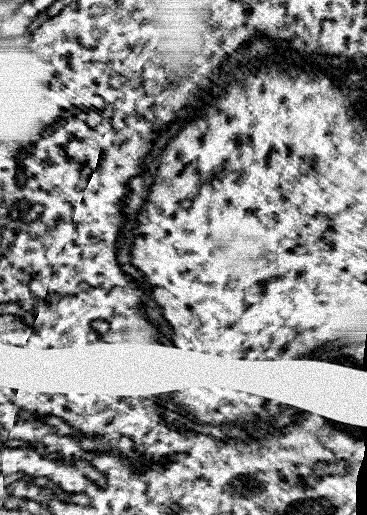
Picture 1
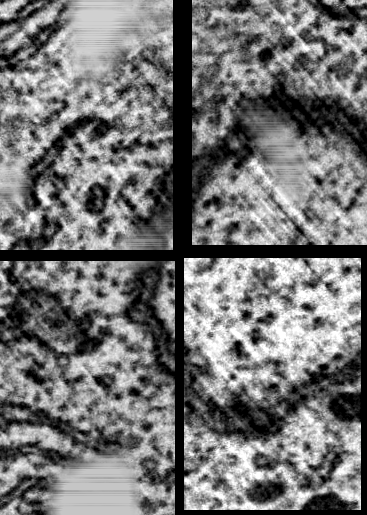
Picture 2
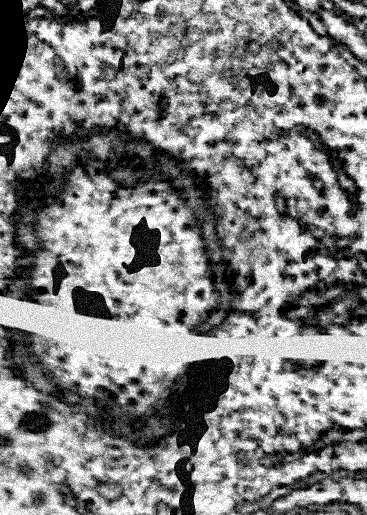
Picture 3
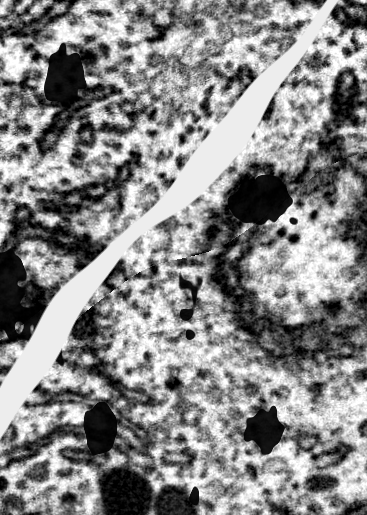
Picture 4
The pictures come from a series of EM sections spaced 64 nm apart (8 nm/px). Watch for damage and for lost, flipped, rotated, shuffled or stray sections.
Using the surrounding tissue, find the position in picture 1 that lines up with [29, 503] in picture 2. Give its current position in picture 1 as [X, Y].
[14, 493]

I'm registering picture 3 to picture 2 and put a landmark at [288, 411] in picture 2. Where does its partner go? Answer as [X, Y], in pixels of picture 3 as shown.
[90, 437]

